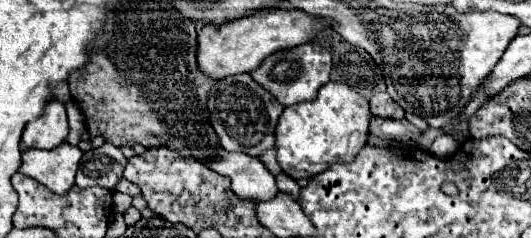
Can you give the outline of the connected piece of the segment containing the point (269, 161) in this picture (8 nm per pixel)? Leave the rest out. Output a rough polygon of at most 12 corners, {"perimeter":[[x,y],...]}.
{"perimeter":[[276,148],[266,150],[260,156],[262,162],[274,176],[282,174],[276,160]]}

